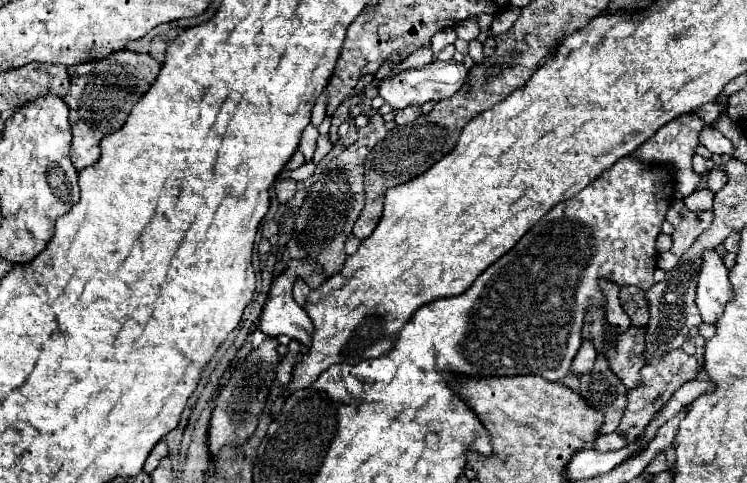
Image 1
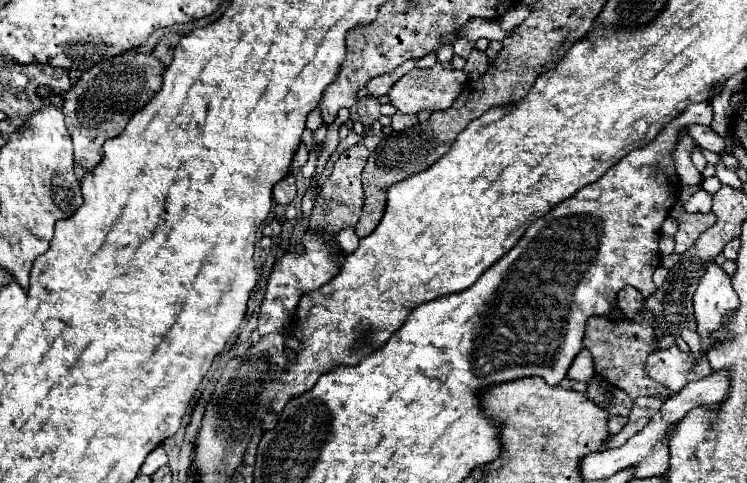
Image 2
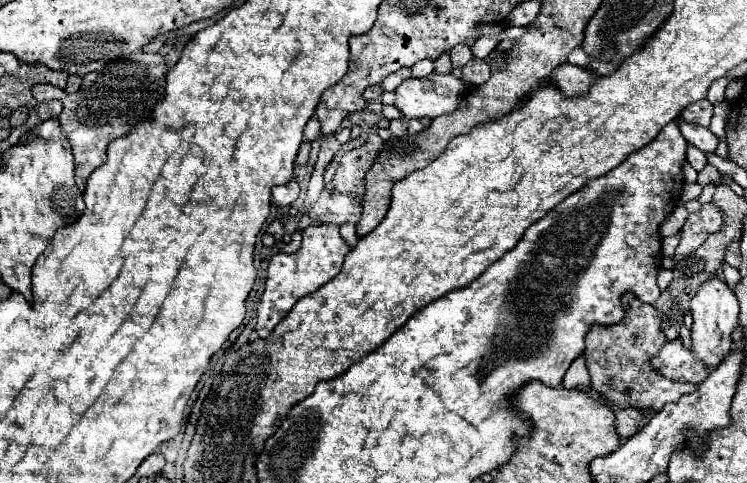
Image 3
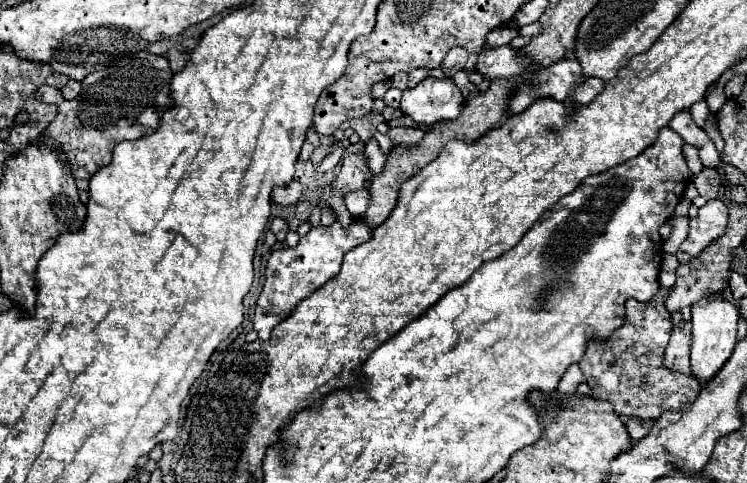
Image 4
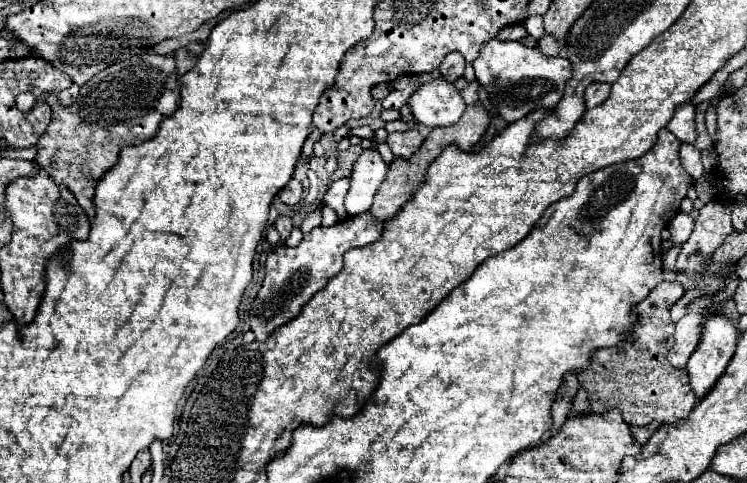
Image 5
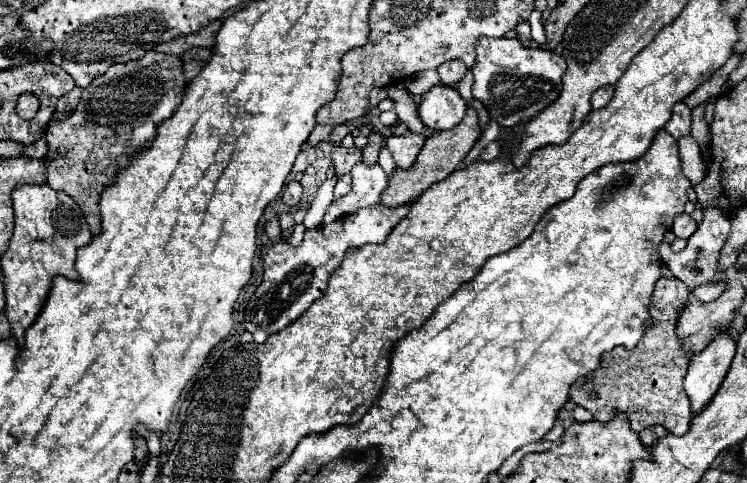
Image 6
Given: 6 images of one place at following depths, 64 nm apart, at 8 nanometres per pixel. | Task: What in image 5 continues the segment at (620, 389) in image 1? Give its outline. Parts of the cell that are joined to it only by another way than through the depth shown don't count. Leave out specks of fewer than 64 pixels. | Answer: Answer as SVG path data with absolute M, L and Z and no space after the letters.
M650 422L648 426L630 426L630 428L632 428L634 440L638 440L640 444L644 444L646 438L650 438L658 426L660 426L660 422Z

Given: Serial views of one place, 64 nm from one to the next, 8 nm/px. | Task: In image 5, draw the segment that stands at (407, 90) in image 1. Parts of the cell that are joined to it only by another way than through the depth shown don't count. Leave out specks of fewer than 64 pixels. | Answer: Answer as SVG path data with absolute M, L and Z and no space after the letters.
M444 78L422 84L410 98L408 108L418 124L436 128L450 126L460 120L466 104L456 86Z

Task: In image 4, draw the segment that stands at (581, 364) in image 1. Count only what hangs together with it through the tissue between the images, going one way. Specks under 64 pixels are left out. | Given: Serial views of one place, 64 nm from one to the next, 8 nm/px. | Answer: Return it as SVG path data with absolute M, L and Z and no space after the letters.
M572 364L566 372L564 372L564 376L562 376L562 380L560 380L560 384L558 384L558 388L556 388L556 394L574 394L576 392L576 388L578 388L578 384L582 384L586 378L584 378L584 374L582 374L582 370L580 370L580 366L578 364Z

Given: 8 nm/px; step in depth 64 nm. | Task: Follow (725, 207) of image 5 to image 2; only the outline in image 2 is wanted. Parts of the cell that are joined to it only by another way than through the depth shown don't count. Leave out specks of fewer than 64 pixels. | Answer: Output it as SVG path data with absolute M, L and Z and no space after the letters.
M680 200L670 210L670 218L674 218L678 222L678 232L674 236L675 248L673 253L669 256L662 256L661 259L661 265L666 269L673 268L680 260L682 252L686 252L694 244L694 240L698 240L698 236L716 222L716 216L712 212L708 212L708 214L686 212Z

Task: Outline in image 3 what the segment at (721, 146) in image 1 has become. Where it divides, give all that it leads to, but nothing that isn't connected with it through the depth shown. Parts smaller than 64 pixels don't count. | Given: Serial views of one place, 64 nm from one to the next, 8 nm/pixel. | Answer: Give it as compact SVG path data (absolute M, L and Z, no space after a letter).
M680 124L680 132L682 136L688 140L688 144L694 144L696 148L700 148L704 154L714 152L718 146L718 138L704 126L696 126L696 124Z

